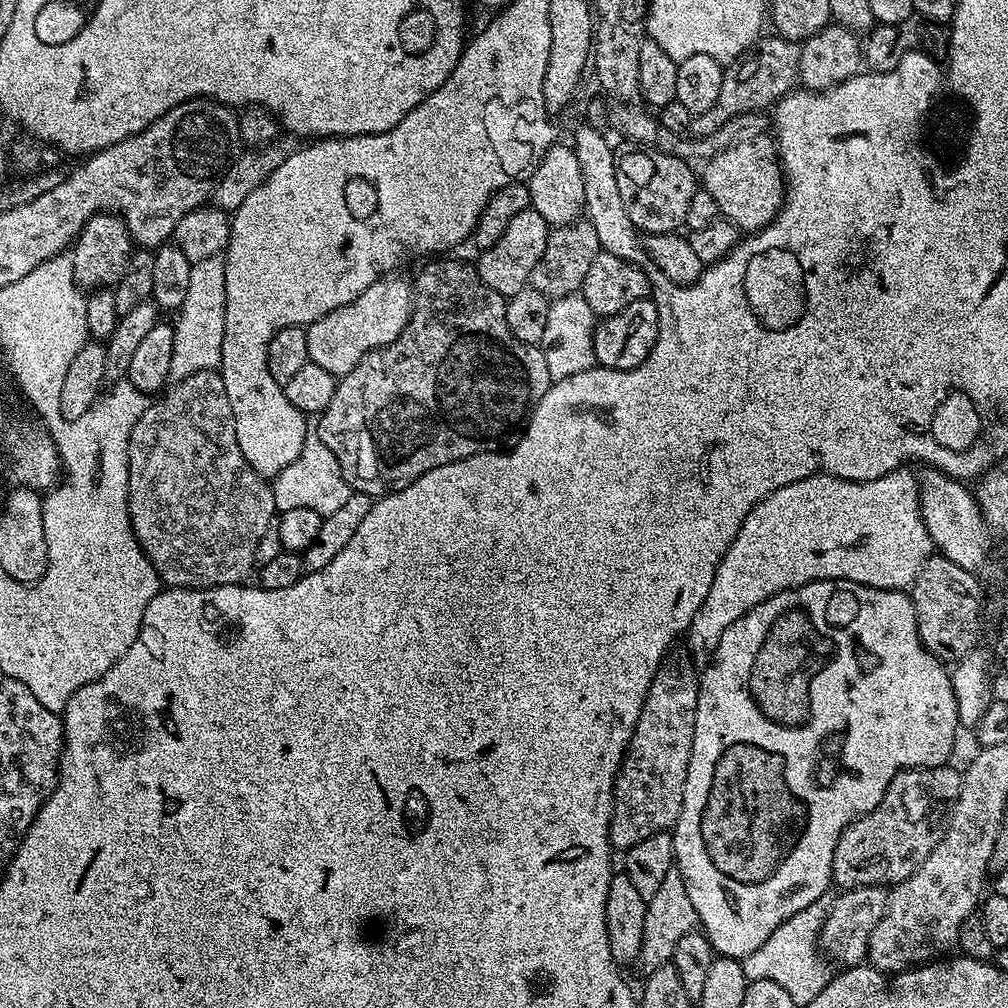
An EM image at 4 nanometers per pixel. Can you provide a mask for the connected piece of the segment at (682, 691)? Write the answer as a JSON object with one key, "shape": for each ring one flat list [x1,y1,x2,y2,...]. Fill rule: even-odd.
{"shape":[[687,659,671,660,660,665,654,682,650,684,638,722,634,724,634,734,616,775,612,817,608,823,608,842,616,850,633,848,642,842,642,838,650,838,650,834,675,828,682,814,686,774,694,746,700,676]]}

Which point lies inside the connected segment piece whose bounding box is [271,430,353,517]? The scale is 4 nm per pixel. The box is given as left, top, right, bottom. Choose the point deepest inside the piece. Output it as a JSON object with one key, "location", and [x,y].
{"location":[314,480]}

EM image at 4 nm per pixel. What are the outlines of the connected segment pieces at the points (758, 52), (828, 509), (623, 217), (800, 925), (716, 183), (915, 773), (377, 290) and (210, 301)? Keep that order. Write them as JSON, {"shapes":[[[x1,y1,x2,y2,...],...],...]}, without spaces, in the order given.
{"shapes":[[[775,34,765,35,755,45,754,50,732,61,724,69,722,91,710,110,701,116,693,116,690,129,693,137,703,137,714,133,723,123,732,118,751,112,764,112,784,99,789,92,797,87,800,75,798,74,798,58,800,44,794,40,787,40]],[[819,472,769,494,759,506,750,510,734,542,726,550,714,574,714,582,710,582,706,602,690,622,686,641,692,647,691,659,697,665,707,665,722,634,726,634,726,626,738,622,738,618,754,610,754,606,766,598,787,588,809,584,814,577,830,574,833,580,849,580,875,588,904,590,912,585,922,566,933,555,934,545,920,513,917,477,900,475,858,481]],[[587,124,574,134,572,147,578,164,582,169,583,200,586,219,594,226,594,232,598,237,601,251,613,254,616,258,643,267,647,274,649,297,655,301,664,299,665,291,670,294,682,294,688,288,687,285,671,282,670,278,658,266,654,266,645,254,643,239,639,229,635,228,629,214,623,205,622,194,619,193,617,174,614,170,615,151,613,145,609,145,604,134]],[[821,898,810,902,806,910,798,910,794,918,786,918,754,954,743,957,744,973,748,975,749,981,769,980,778,982,790,998,794,998,797,1006,807,1006,822,994,822,990,833,978,833,969,823,952,820,951,820,931,824,925,824,919,828,913,829,901]],[[771,135,738,142,736,146,708,158,703,166,703,191,714,198,717,213,739,228,741,233,760,232,780,213,784,204,784,173,780,167,776,141]],[[939,764,933,768,904,769,892,779,886,794,882,794,882,802,878,802,874,810,862,814,845,826,838,838,838,846,834,846,832,884,838,886,837,889,895,886,910,878,914,870,918,870,918,866,932,853,934,846,938,846,950,815,949,806,956,803,960,793,962,772,959,767,952,767,948,764]],[[400,274,383,276,378,282,374,282,374,286,362,290,362,294,358,298,354,298,354,302,346,302,346,306,338,306,338,310,330,310,330,314,307,325,306,350,309,361,322,366,322,370,326,370,326,374,337,378,350,374,350,370,354,370,354,366,358,366,358,362,362,362,362,358,366,354,370,354,370,350,385,348,390,342,394,342,394,338,398,338,398,334,402,334,411,313,412,284,404,281]],[[223,255,202,258,192,265,190,284,186,286,186,302,174,320,174,354,170,358,173,381,190,378,190,374,219,369,222,358,222,334,226,330,226,270]]]}

